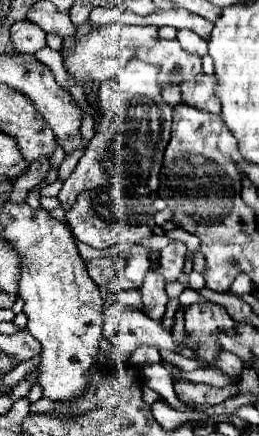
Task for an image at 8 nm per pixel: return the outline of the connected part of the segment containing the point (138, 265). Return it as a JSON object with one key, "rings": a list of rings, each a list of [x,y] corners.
{"rings":[[[134,249],[134,251],[130,253],[130,257],[128,257],[128,269],[124,271],[124,275],[140,289],[146,271],[148,271],[148,257],[146,257],[146,251]]]}

